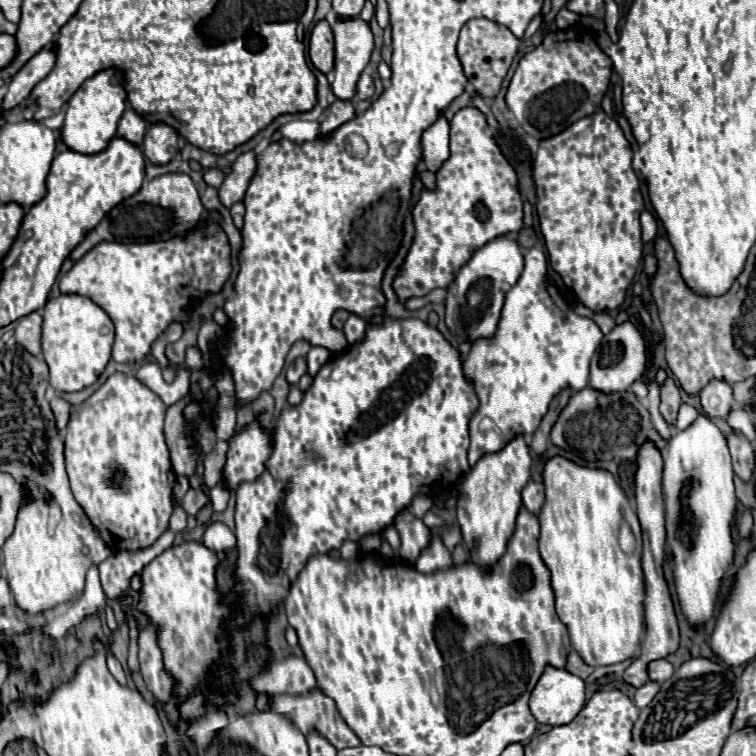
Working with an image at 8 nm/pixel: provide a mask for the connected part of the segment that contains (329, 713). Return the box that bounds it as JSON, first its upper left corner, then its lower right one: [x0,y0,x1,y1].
[270,689,360,749]

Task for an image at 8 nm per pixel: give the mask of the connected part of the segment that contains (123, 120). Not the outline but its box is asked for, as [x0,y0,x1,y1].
[118,107,146,147]

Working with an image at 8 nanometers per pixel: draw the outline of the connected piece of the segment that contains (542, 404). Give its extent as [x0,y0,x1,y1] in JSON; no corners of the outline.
[464,247,604,465]

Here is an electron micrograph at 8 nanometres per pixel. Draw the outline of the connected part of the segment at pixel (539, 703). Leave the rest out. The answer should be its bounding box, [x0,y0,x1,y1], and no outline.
[530,667,586,725]

